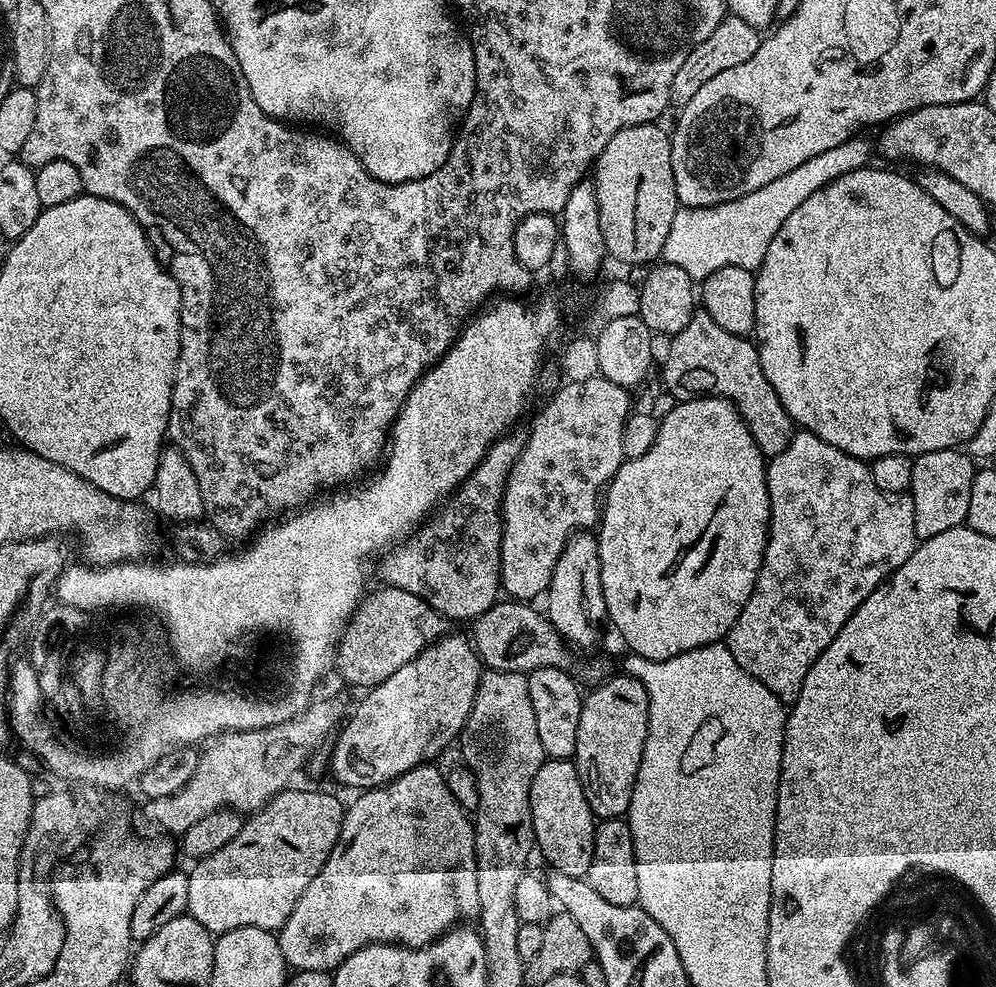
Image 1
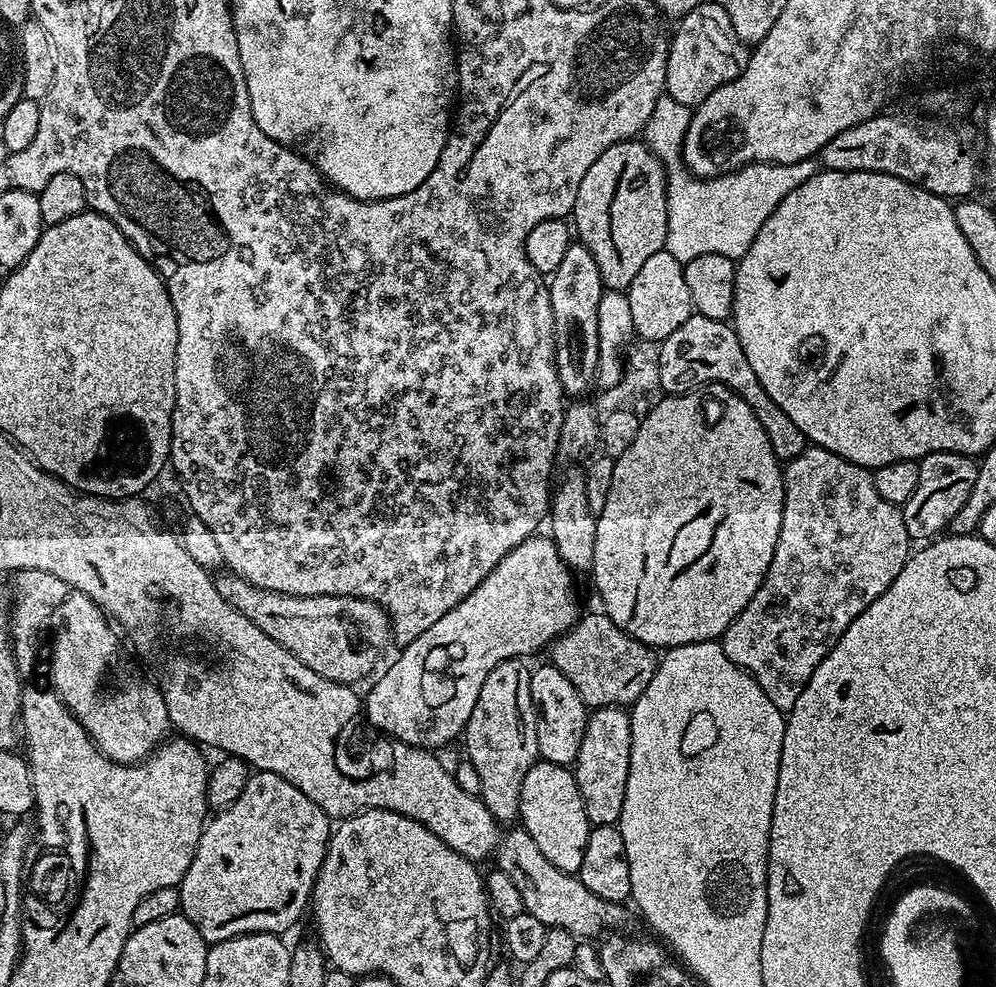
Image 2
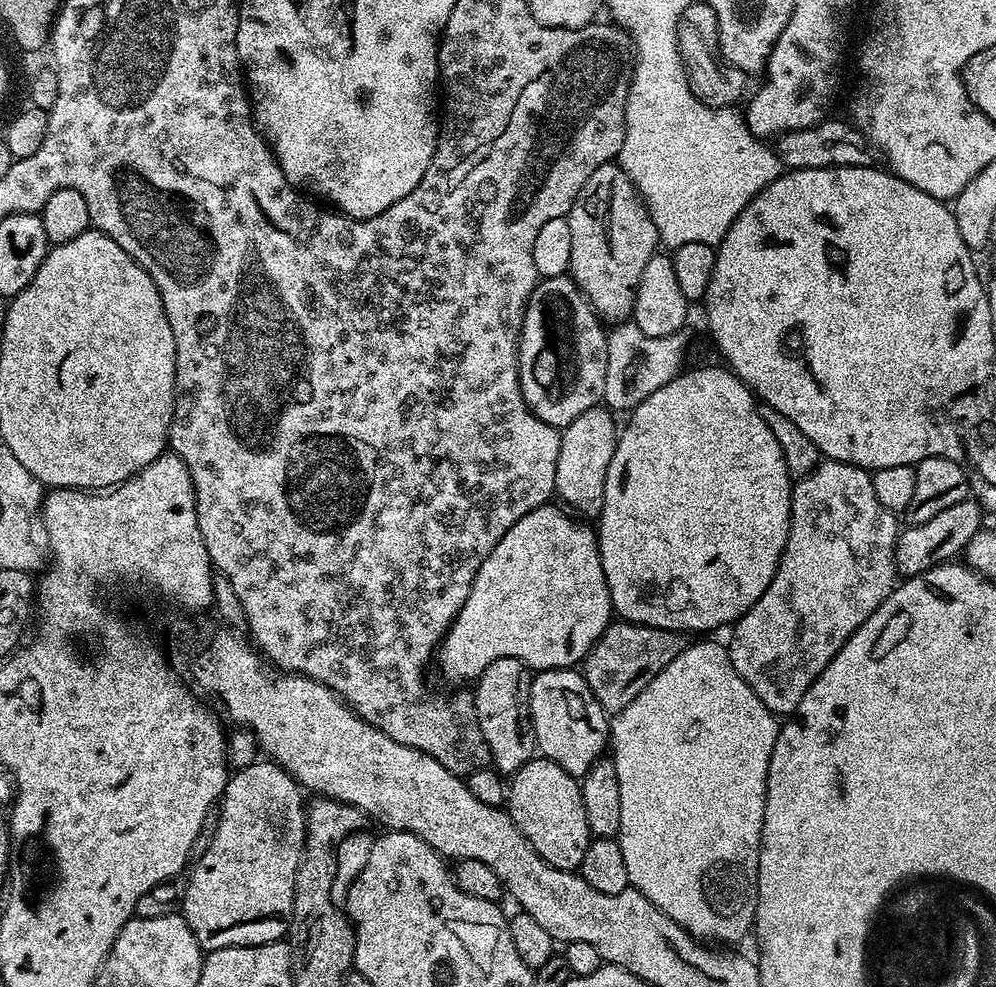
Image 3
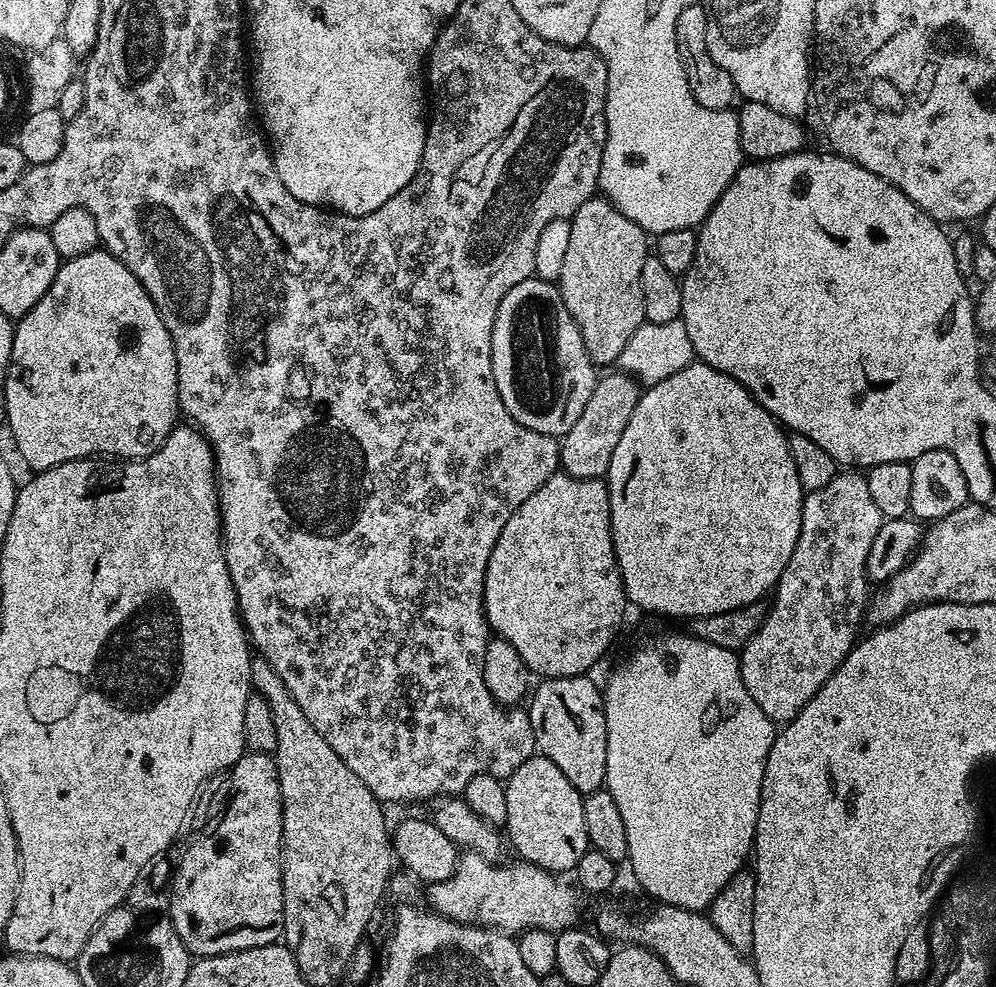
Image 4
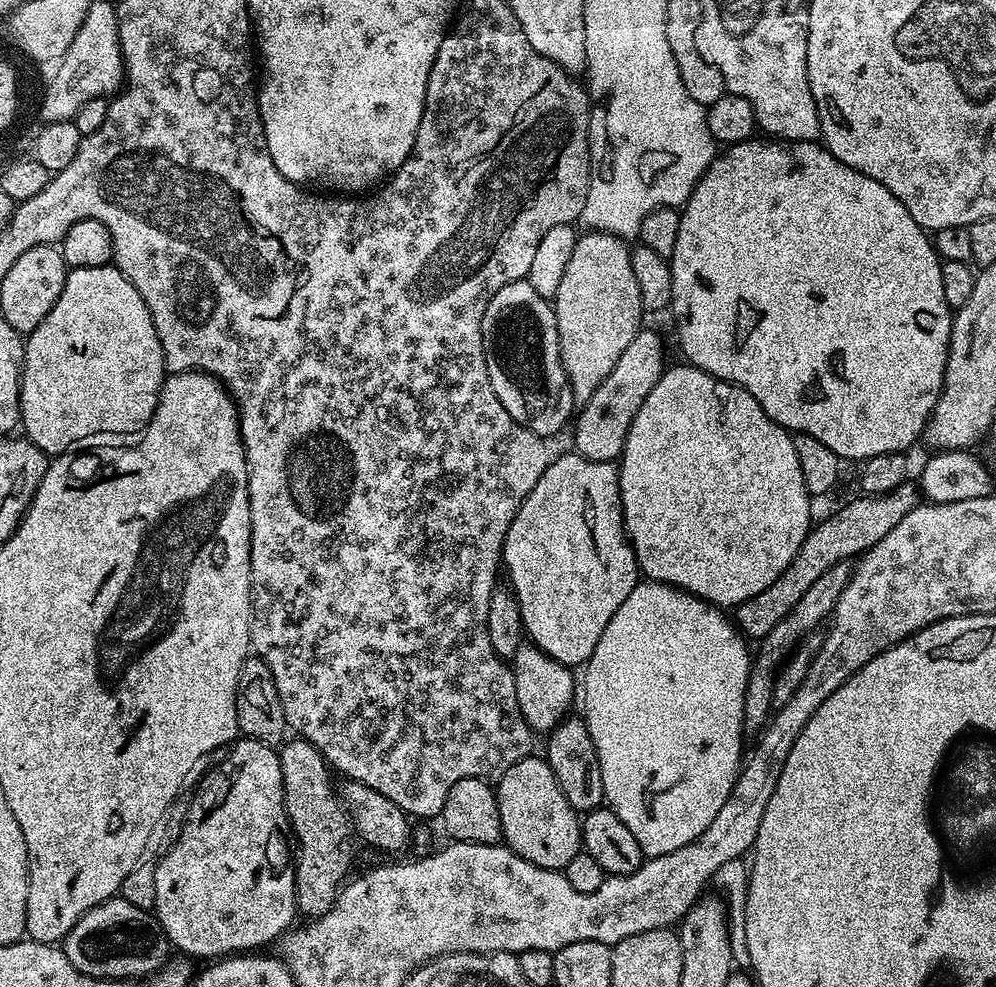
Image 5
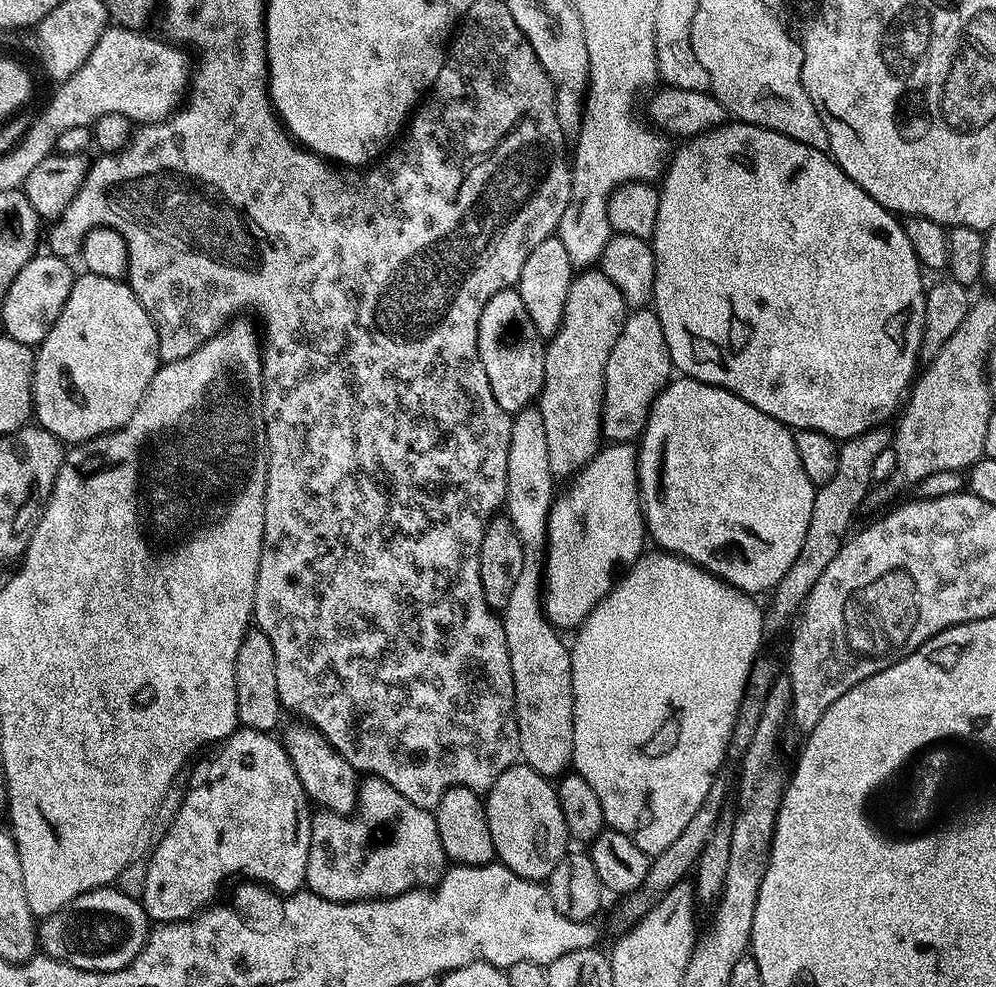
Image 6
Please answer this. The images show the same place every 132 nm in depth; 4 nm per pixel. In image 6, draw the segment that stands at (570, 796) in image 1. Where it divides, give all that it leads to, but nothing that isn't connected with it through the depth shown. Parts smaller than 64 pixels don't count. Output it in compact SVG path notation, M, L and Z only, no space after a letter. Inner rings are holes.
M513 762L502 774L496 776L494 786L488 789L484 800L486 820L489 823L490 835L493 838L495 859L504 864L514 874L527 880L547 881L548 876L558 866L558 862L569 851L570 837L566 830L566 818L562 818L560 799L553 781L547 776L538 774L530 765Z

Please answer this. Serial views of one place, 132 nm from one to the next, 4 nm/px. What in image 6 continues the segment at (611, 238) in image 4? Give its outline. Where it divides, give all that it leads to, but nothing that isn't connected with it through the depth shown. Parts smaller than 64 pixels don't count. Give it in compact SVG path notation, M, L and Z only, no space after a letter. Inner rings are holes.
M584 270L573 279L570 294L566 294L566 310L556 335L547 341L544 353L544 389L538 397L538 411L546 425L546 454L550 454L550 470L553 477L571 478L596 457L602 447L600 416L604 412L604 383L606 362L614 342L622 334L624 320L629 314L628 303L622 298L618 286L599 270Z

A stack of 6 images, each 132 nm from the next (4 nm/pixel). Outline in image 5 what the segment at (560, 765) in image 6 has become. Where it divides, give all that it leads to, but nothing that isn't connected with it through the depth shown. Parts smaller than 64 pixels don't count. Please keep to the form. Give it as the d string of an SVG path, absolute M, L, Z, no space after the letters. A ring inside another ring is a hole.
M525 642L518 650L518 654L514 654L514 658L510 661L511 667L514 669L514 694L518 698L518 706L522 719L528 723L529 729L533 733L541 732L547 734L569 715L568 707L572 704L572 695L577 695L578 684L572 681L573 669L567 664L560 664L554 658L550 658L540 648L531 642Z

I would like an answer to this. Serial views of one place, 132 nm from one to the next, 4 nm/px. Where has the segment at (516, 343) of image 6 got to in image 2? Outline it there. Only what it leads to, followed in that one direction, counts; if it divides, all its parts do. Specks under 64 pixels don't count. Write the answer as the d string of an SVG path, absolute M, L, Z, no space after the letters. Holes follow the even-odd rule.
M573 242L566 250L566 258L562 258L562 266L551 273L550 283L546 288L546 295L552 307L552 327L554 329L554 367L560 379L560 390L565 397L580 398L588 387L593 387L597 368L599 366L599 338L598 338L598 306L599 300L605 294L605 286L598 274L598 264L586 246Z

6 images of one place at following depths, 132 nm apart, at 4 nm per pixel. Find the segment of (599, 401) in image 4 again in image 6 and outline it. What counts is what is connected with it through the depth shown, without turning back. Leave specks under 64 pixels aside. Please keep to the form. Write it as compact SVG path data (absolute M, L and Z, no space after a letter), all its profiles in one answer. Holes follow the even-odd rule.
M651 307L629 311L622 334L618 336L618 342L614 342L614 350L610 350L610 358L606 362L604 412L600 416L603 439L614 444L639 441L648 425L652 403L673 376L666 334L662 334L662 322L658 322L655 311Z

